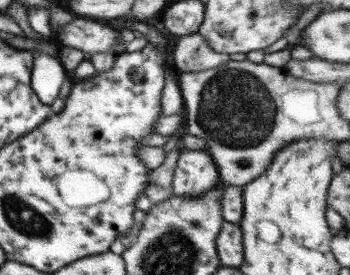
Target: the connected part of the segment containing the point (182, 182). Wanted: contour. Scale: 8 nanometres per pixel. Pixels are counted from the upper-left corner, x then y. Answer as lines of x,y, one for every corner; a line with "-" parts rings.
182,150
172,179
173,196
199,197
221,184
218,169
207,150

